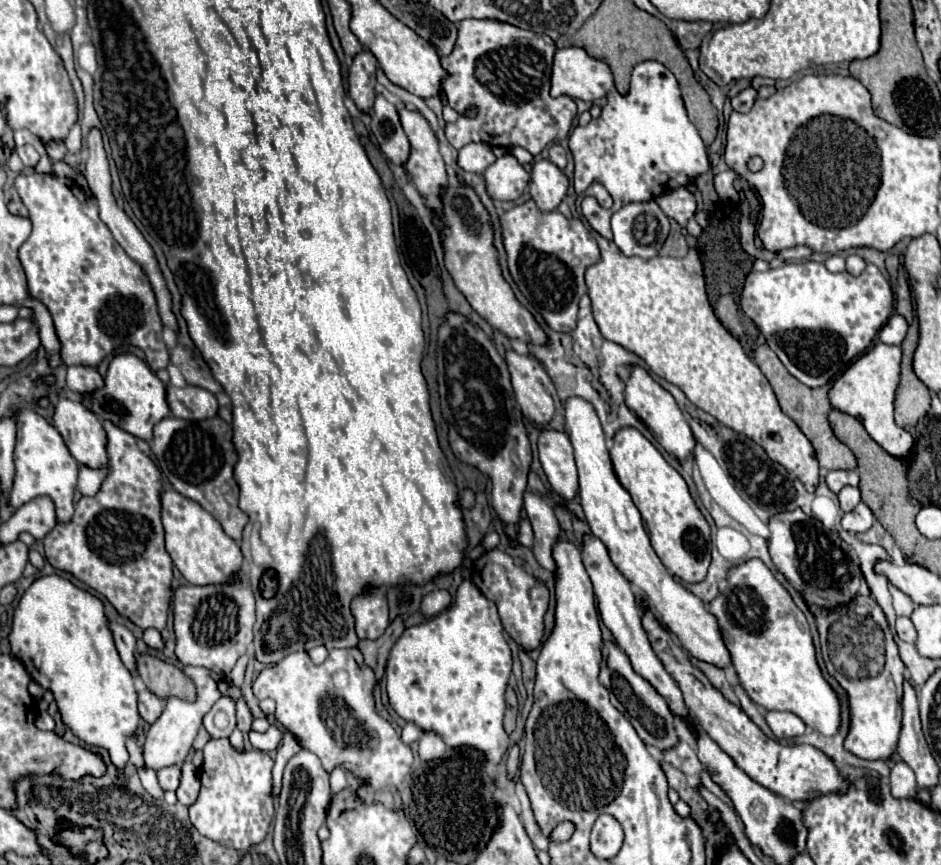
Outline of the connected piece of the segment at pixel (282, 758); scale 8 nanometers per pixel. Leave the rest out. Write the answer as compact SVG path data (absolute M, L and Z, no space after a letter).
M286 732L286 734L284 734L284 740L282 740L280 748L278 748L276 762L274 762L274 770L272 770L272 776L274 776L274 792L276 792L276 794L280 792L282 770L284 770L284 766L286 766L286 762L288 762L294 754L298 754L300 750L302 750L302 748L300 748L300 744L298 744L296 736L292 736L290 732Z

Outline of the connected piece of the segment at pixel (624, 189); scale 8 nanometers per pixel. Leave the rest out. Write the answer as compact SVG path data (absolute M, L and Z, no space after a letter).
M640 62L632 72L630 92L620 96L616 90L608 94L600 118L590 120L586 128L576 126L570 134L570 150L574 156L574 190L582 194L592 182L606 186L614 200L614 208L586 214L588 224L606 240L612 240L610 216L628 202L654 200L668 190L690 184L698 174L710 168L706 146L688 120L684 100L674 74L660 62Z

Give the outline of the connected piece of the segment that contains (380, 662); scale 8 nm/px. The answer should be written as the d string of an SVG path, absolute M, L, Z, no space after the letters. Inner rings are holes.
M396 616L386 632L378 638L378 640L360 640L358 642L358 648L360 652L364 654L364 664L368 664L372 670L374 670L374 676L376 676L376 682L382 680L384 676L384 666L386 666L386 660L388 660L388 654L396 642L396 638L404 632L404 618L402 616Z

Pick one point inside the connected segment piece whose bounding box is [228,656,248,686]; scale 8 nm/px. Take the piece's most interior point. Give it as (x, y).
(236, 676)

